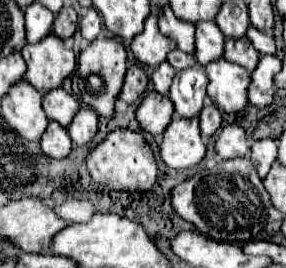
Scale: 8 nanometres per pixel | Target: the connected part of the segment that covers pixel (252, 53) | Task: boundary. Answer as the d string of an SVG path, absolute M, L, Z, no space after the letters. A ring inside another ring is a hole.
M247 38L243 40L225 40L225 50L223 50L223 58L227 62L235 62L239 66L243 66L245 70L253 72L253 68L257 66L259 54L257 50L251 46L251 42Z

